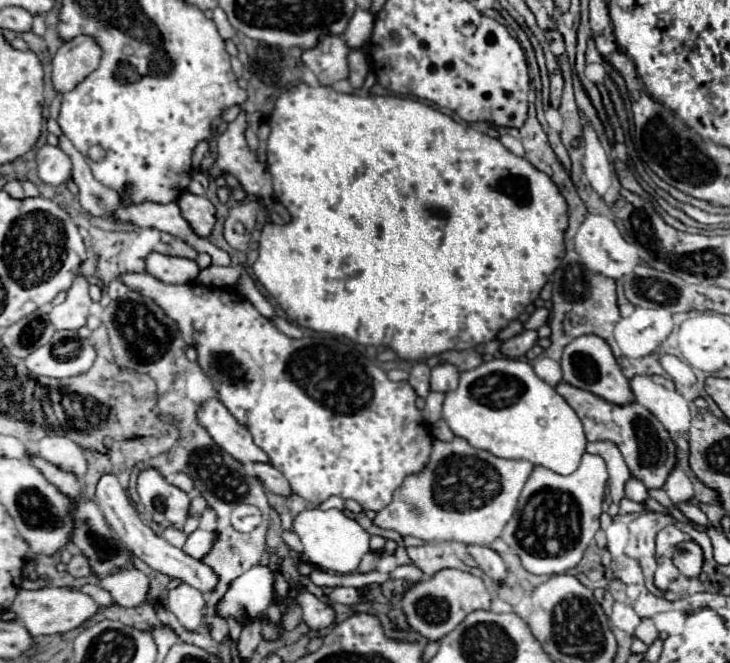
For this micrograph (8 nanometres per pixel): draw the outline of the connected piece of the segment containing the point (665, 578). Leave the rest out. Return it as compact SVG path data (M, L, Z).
M660 557L658 559L658 569L656 569L656 575L654 575L654 585L664 593L664 591L668 591L670 581L674 581L678 577L680 577L680 573L674 567L672 559L670 557Z

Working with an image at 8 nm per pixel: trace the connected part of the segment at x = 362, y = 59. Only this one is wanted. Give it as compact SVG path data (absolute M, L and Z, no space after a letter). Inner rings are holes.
M352 49L348 53L348 65L350 65L350 77L348 81L352 83L354 89L360 89L366 75L368 75L368 57L362 49Z

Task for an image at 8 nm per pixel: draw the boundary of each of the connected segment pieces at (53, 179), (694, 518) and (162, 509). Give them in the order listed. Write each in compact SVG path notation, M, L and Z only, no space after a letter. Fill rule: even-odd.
M52 145L40 147L36 161L38 161L38 175L44 183L60 185L70 179L72 163L70 157L60 147L52 147Z
M680 503L680 511L682 511L684 517L690 519L692 523L696 523L696 525L700 525L700 527L704 527L704 529L710 527L710 521L708 521L706 513L702 513L696 503Z
M144 469L138 475L136 489L144 511L162 527L182 529L188 517L190 497L178 487L170 485L158 469Z

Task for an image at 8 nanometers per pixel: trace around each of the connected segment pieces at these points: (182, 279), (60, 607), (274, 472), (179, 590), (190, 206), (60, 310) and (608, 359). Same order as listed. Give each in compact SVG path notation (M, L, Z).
M160 253L146 255L144 263L146 271L164 283L192 283L200 271L200 267L190 259L168 257Z
M44 587L36 591L20 589L16 601L12 603L12 611L18 615L18 619L24 623L24 627L32 637L66 633L70 629L76 629L84 625L90 617L94 617L98 609L100 609L98 603L90 595L74 589L62 589L62 587Z
M256 463L254 471L256 471L256 475L260 477L260 481L264 483L264 487L270 493L282 497L290 497L292 495L292 487L290 487L290 483L286 483L286 477L278 469L274 469L272 465Z
M180 583L178 587L168 591L166 607L178 617L178 621L186 629L200 629L202 627L204 605L206 605L204 595L186 583Z
M184 191L178 197L178 207L182 211L182 217L190 223L192 231L198 237L208 239L210 231L214 229L214 223L216 223L216 217L214 217L216 209L210 203L210 199L206 195L194 195L194 193Z
M78 275L72 287L68 289L66 301L56 305L50 311L50 321L54 323L56 329L78 331L80 327L86 325L90 305L92 305L92 299L88 295L88 281L82 275Z
M582 335L582 337L574 339L572 343L566 345L560 365L562 365L562 373L564 373L566 383L580 387L580 389L586 389L586 391L610 401L610 403L624 405L624 403L632 401L632 391L630 391L628 379L622 375L616 359L604 339L600 339L596 335Z

